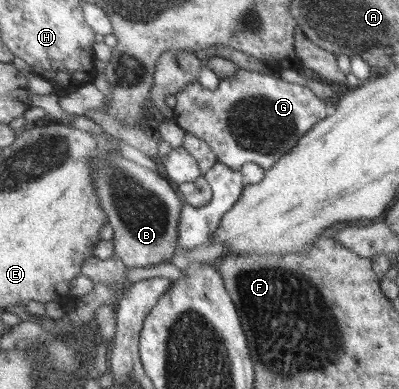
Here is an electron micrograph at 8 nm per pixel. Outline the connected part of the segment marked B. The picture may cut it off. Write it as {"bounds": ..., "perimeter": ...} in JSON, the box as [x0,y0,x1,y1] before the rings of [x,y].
{"bounds":[90,152,180,269],"perimeter":[[[117,152],[90,158],[90,167],[102,210],[105,210],[114,229],[114,254],[130,269],[172,262],[178,252],[180,198],[170,186],[170,181]]]}

